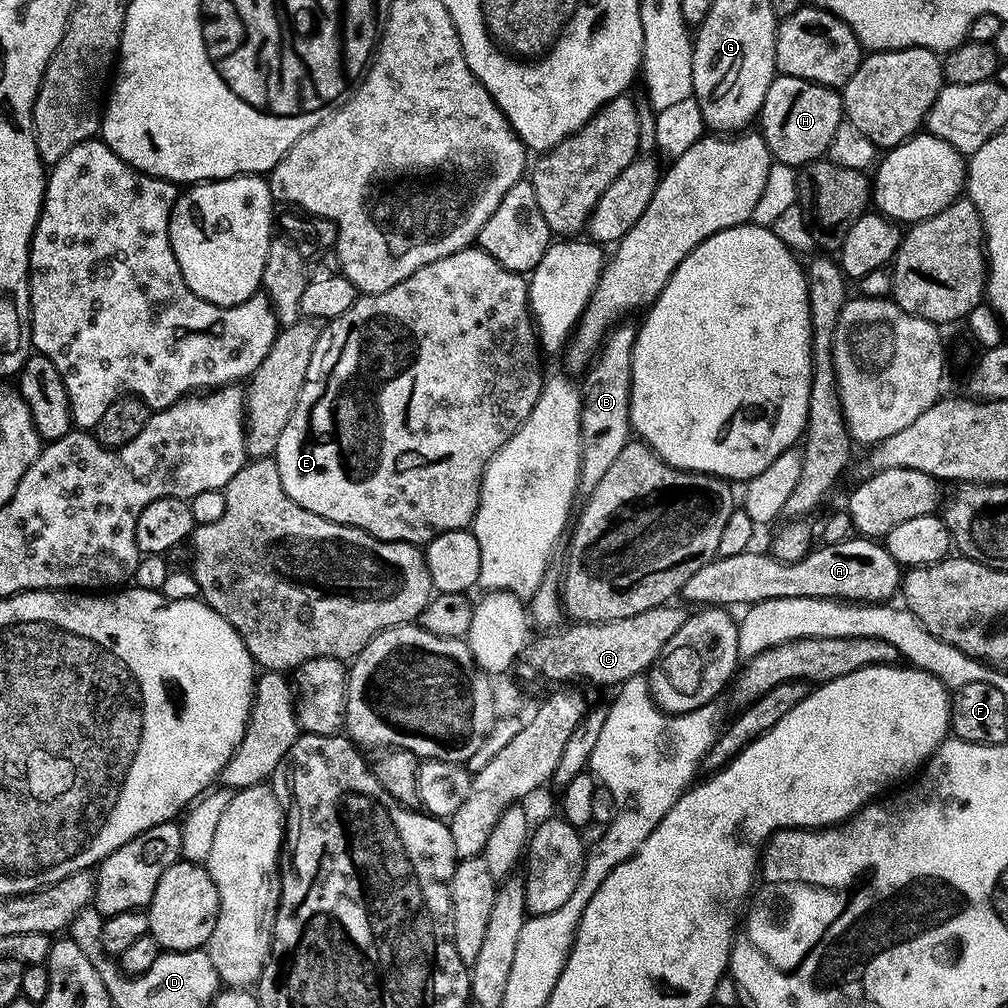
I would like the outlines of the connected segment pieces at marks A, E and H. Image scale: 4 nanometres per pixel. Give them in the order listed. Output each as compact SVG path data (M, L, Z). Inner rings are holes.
M851 538L833 544L823 544L813 547L804 557L794 562L782 562L777 556L767 551L756 552L749 550L742 554L730 554L713 558L706 562L694 574L694 578L686 581L682 586L680 596L688 599L692 606L715 606L727 609L728 604L744 604L751 606L761 604L767 600L778 598L818 598L819 600L838 600L841 602L888 602L895 597L900 590L902 579L901 565L888 553L883 543L872 538Z
M469 246L446 258L438 258L410 274L398 286L390 290L357 295L356 301L341 316L331 321L332 337L320 364L320 373L313 375L300 391L294 414L278 438L274 459L278 474L282 478L282 490L298 506L310 510L327 520L339 524L349 524L369 532L377 540L401 540L417 546L427 545L436 536L446 531L467 529L476 518L480 505L480 483L486 466L502 450L502 446L530 418L534 402L538 402L544 388L545 373L540 373L542 349L538 343L532 310L528 306L528 280L521 273L511 272L502 266L486 250L479 246Z
M778 74L770 82L770 90L766 90L766 98L760 107L758 131L766 142L775 163L789 164L790 167L799 170L805 164L813 164L827 153L830 138L834 138L834 130L838 130L843 119L845 119L844 98L837 89L830 88L827 84L810 82L806 78Z

